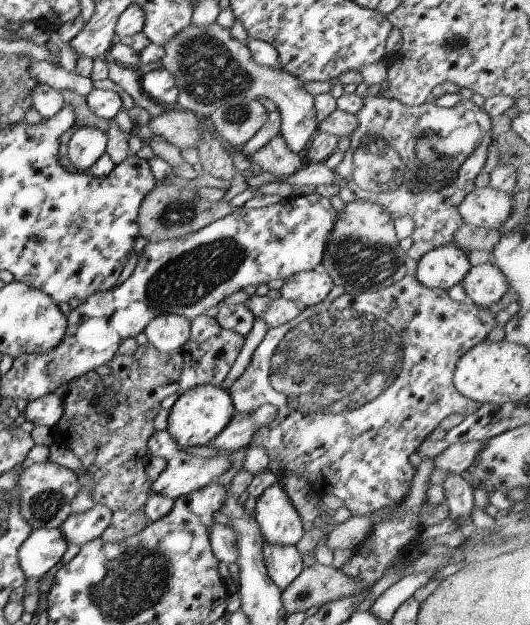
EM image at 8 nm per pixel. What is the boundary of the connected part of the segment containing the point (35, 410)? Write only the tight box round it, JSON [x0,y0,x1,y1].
[23,393,63,427]

